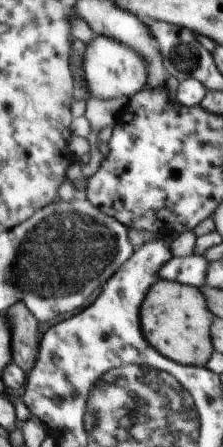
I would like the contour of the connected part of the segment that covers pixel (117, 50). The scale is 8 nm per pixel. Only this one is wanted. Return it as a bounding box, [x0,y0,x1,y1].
[83,36,146,100]

